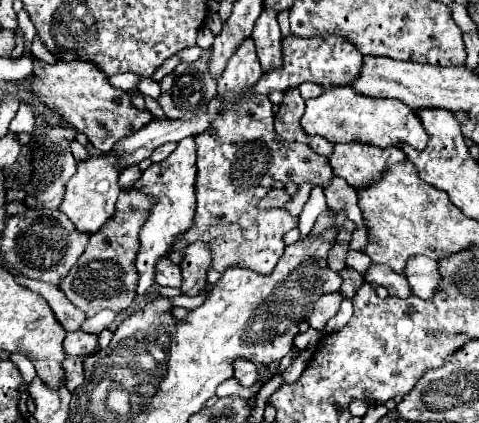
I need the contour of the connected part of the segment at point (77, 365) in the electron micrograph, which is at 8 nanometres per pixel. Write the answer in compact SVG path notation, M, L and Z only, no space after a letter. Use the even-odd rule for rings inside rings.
M87 355L87 356L81 356L81 357L71 357L67 356L67 358L64 360L63 365L64 369L66 371L66 388L72 393L76 387L81 385L84 382L84 367L83 367L83 360L87 358L88 356L93 355Z

